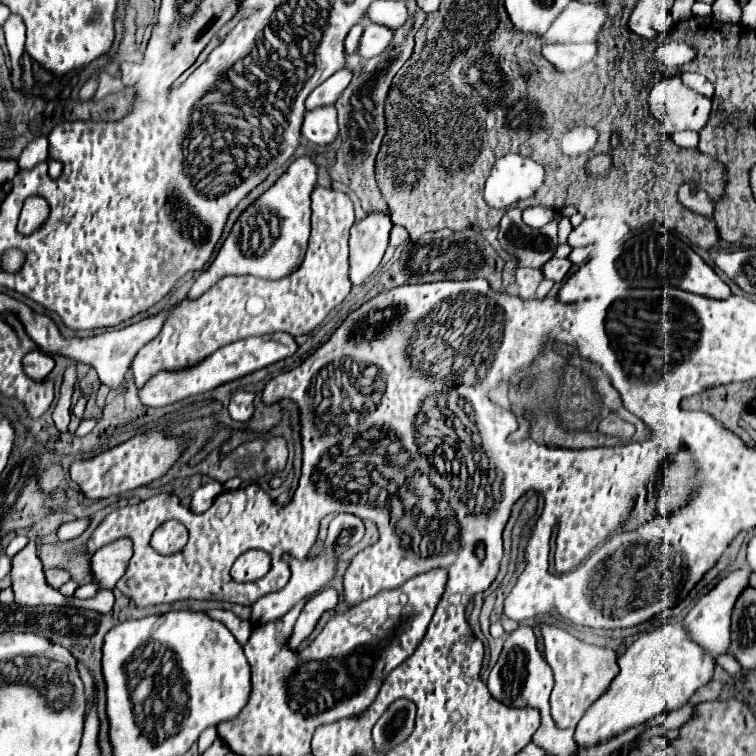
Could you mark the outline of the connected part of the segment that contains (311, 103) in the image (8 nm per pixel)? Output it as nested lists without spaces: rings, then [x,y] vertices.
[[[339,69],[337,73],[333,73],[329,79],[325,79],[305,101],[307,109],[315,109],[315,107],[323,107],[323,105],[335,105],[337,99],[341,97],[341,93],[347,89],[349,81],[351,81],[353,73],[351,69]]]

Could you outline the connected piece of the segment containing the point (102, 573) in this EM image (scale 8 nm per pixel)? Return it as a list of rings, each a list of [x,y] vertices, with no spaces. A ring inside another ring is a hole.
[[[117,539],[115,543],[109,543],[107,547],[101,547],[95,555],[91,555],[89,567],[99,589],[115,587],[115,583],[127,569],[131,555],[133,555],[131,539]]]

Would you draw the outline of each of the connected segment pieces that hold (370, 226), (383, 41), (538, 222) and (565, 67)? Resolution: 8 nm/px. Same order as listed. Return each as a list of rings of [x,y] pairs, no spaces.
[[[369,213],[363,221],[351,227],[351,265],[349,279],[353,285],[361,285],[381,263],[389,245],[391,219],[389,213]]]
[[[367,25],[361,37],[361,45],[359,45],[359,53],[363,57],[373,57],[371,53],[381,53],[383,49],[387,49],[387,45],[393,41],[393,31],[381,25]]]
[[[527,207],[523,211],[523,223],[529,227],[543,227],[545,223],[549,223],[553,219],[555,211],[549,207]]]
[[[545,45],[543,57],[559,71],[571,71],[581,67],[585,61],[589,61],[595,55],[595,47],[573,47],[573,45]]]

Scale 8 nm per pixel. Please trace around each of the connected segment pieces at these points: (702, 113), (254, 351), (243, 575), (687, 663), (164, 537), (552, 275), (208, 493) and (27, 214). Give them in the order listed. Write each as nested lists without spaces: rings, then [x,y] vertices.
[[[669,77],[663,79],[659,83],[653,85],[651,95],[649,95],[649,111],[651,115],[661,121],[661,125],[667,129],[667,133],[675,133],[675,131],[685,131],[685,129],[693,129],[693,131],[701,131],[709,119],[709,111],[711,111],[711,99],[703,97],[701,93],[689,89],[683,85],[681,77]]]
[[[273,333],[273,335],[259,335],[259,337],[247,337],[241,341],[235,341],[231,345],[225,345],[221,349],[217,349],[211,357],[205,359],[205,363],[199,363],[191,369],[185,371],[175,371],[175,373],[157,373],[143,389],[139,389],[139,397],[145,405],[151,407],[163,407],[175,401],[181,401],[189,395],[197,395],[197,393],[205,393],[211,391],[223,383],[229,383],[233,379],[245,377],[253,371],[259,371],[263,367],[269,367],[281,359],[291,357],[297,351],[297,341],[289,335],[289,333]]]
[[[247,551],[235,561],[231,577],[235,577],[237,581],[255,581],[263,577],[263,573],[267,571],[269,571],[269,555],[263,551]]]
[[[661,625],[651,633],[641,635],[623,657],[619,657],[619,675],[611,681],[609,689],[587,709],[583,719],[575,727],[575,743],[579,749],[595,747],[605,743],[627,729],[649,723],[663,711],[679,709],[687,703],[687,699],[711,679],[715,659],[689,639],[685,627],[677,625]]]
[[[167,521],[163,523],[151,537],[151,547],[157,553],[163,555],[173,555],[177,551],[181,551],[187,545],[189,533],[187,529],[179,523],[179,521]]]
[[[553,257],[543,265],[543,275],[545,275],[545,279],[551,279],[551,281],[563,281],[563,277],[567,275],[569,269],[571,269],[569,259],[555,259]]]
[[[209,481],[207,485],[199,487],[199,489],[193,493],[193,501],[191,501],[189,506],[190,509],[193,509],[193,511],[205,511],[221,491],[223,491],[221,483]]]
[[[37,195],[29,197],[21,210],[17,230],[23,235],[31,235],[37,229],[41,229],[41,225],[47,221],[47,217],[49,217],[47,201]]]

